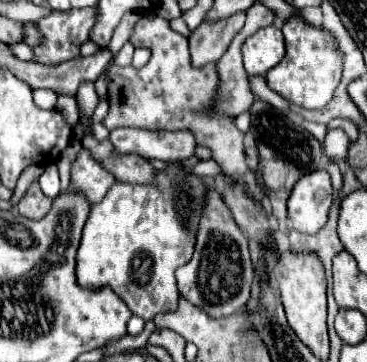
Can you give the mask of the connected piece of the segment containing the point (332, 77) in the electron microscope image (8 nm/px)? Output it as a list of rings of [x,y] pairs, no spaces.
[[[296,16],[296,20],[288,20],[288,24],[282,26],[282,32],[286,38],[286,56],[278,66],[268,70],[266,74],[268,86],[296,106],[308,110],[324,108],[332,100],[332,94],[340,82],[340,68],[342,68],[340,52],[328,46],[326,38],[330,34],[310,26],[302,16]]]

